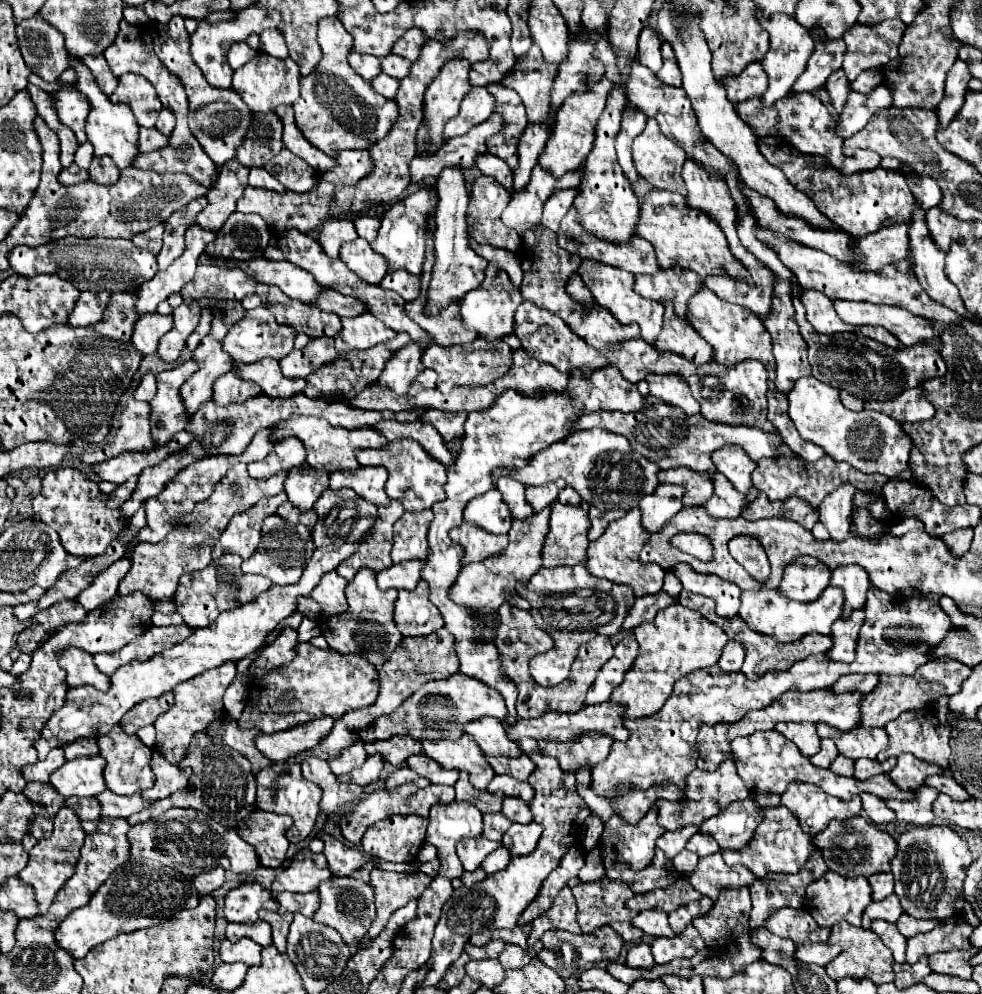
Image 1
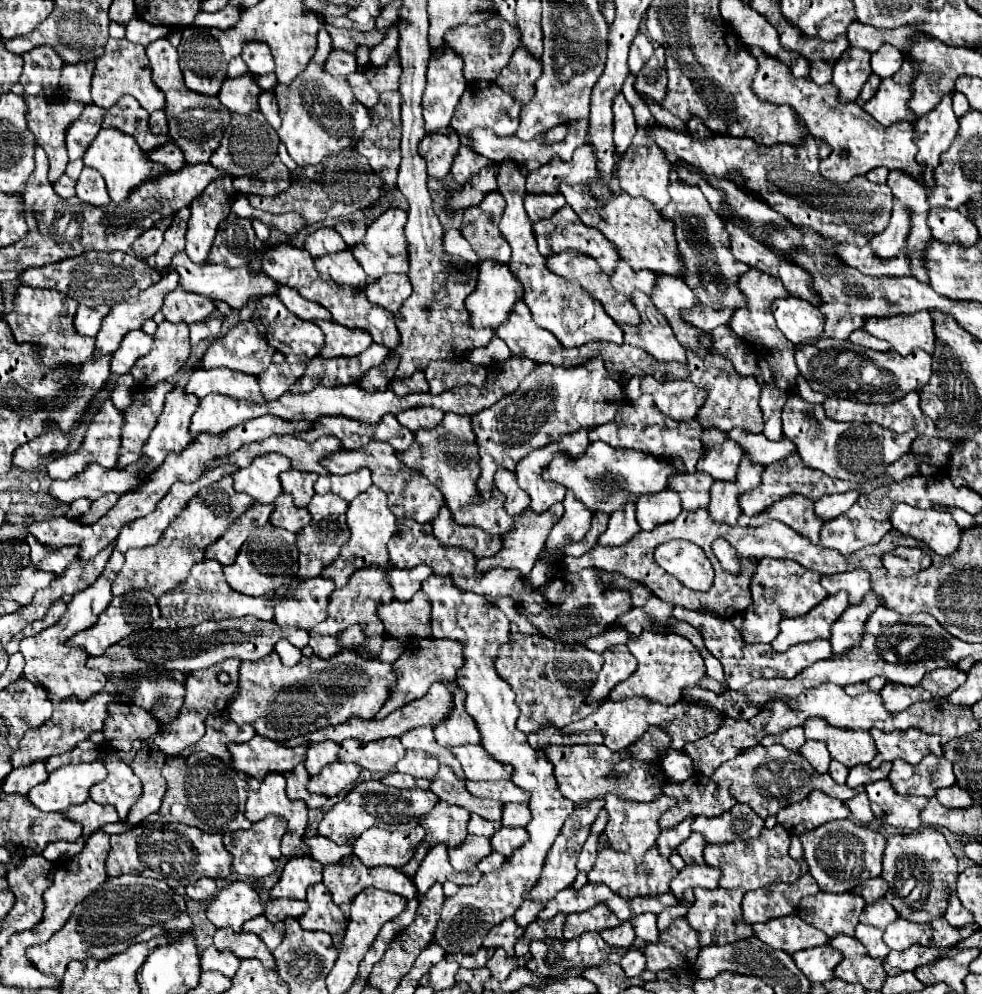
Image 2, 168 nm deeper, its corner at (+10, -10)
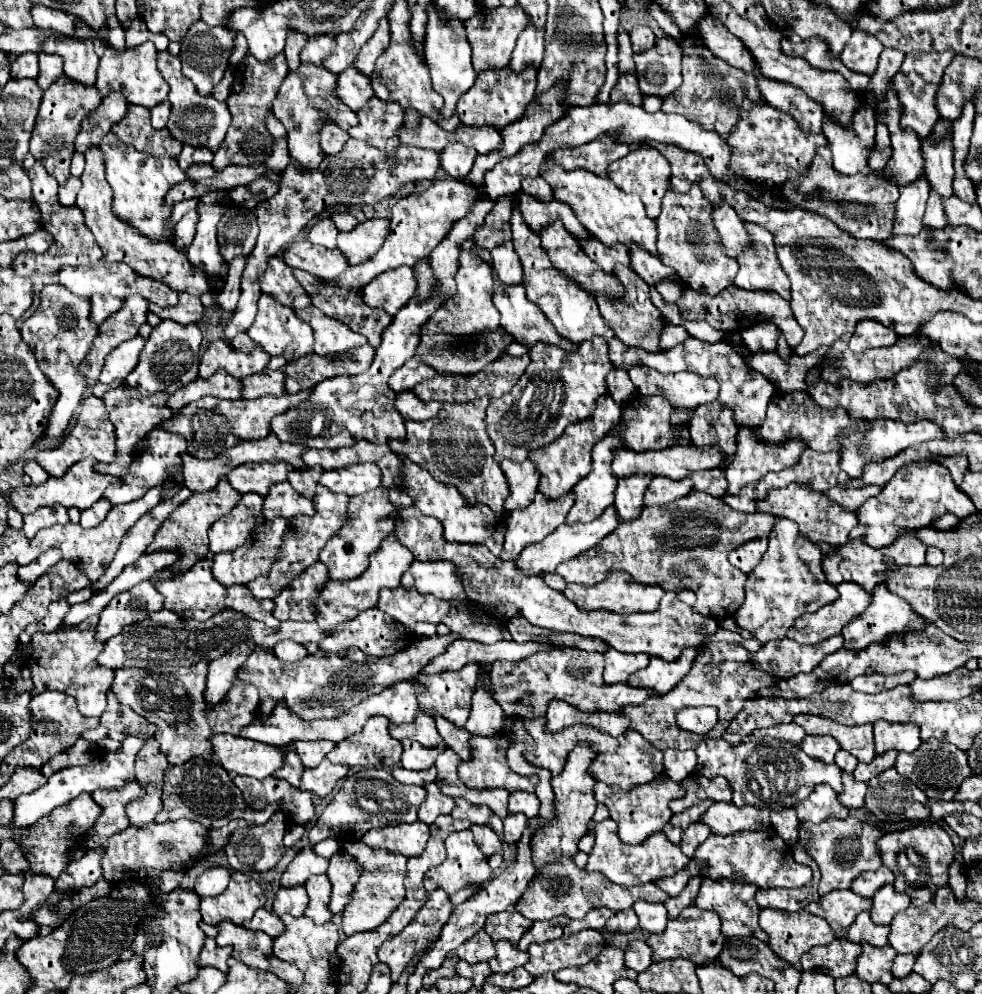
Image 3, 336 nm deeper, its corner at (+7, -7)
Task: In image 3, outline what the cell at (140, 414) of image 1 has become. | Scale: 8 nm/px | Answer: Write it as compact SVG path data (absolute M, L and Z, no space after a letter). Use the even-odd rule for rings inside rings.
M90 395L82 401L82 409L76 419L76 425L68 431L64 441L56 449L46 449L44 453L38 453L36 463L40 467L44 467L44 471L48 475L62 477L70 465L74 465L76 461L80 461L84 457L94 457L96 461L104 461L104 463L110 463L116 459L116 435L114 435L110 419L108 419L108 411L104 409L104 401L94 395Z

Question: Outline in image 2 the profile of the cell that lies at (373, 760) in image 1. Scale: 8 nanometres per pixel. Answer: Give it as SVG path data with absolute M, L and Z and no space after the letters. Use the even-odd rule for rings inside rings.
M329 764L329 768L323 768L317 776L311 776L309 792L325 794L325 796L337 796L345 788L351 788L357 784L361 774L361 768L357 764Z

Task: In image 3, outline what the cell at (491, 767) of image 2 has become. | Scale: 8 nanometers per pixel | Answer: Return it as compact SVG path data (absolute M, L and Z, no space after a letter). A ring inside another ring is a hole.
M434 717L436 721L436 727L438 727L438 733L440 737L444 739L444 743L460 755L462 761L468 761L470 757L470 749L468 749L468 739L470 739L470 733L464 729L464 727L456 727L452 725L452 721L444 719L444 717Z

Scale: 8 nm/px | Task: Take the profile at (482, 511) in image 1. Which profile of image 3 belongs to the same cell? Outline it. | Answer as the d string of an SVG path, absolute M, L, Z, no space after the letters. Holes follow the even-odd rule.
M480 397L470 403L444 403L440 413L428 421L406 421L406 437L400 451L412 463L428 469L440 483L456 485L468 503L484 503L500 515L508 497L508 483L500 463L494 461L492 441L486 433L488 401L488 397Z

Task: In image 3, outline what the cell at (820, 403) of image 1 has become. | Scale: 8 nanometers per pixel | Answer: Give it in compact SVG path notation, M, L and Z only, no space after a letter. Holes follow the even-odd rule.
M878 419L878 421L872 421L872 429L868 433L848 433L848 437L844 437L844 445L840 449L840 455L842 455L840 469L844 469L850 477L860 477L860 473L868 461L884 461L920 441L942 439L942 437L944 437L944 431L934 421L916 421L916 423L908 425L902 421Z

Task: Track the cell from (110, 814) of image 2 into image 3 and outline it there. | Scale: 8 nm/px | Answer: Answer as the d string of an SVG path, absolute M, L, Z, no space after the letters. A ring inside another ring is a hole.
M82 793L80 797L76 797L76 801L70 801L64 807L56 807L50 815L42 817L40 821L36 821L36 825L32 825L28 831L28 837L24 837L18 845L24 853L24 857L28 859L30 873L40 873L40 875L48 875L52 879L58 879L58 875L66 869L66 865L70 863L68 853L72 849L72 841L74 837L86 833L92 823L96 821L96 817L100 815L100 807L92 801L90 793Z

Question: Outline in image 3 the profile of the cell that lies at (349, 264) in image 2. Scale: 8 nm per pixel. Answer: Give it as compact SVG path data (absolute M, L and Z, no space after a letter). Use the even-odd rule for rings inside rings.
M308 239L294 241L284 251L284 261L292 269L312 273L318 279L338 277L348 267L344 255L338 249L324 249L322 245L312 245Z

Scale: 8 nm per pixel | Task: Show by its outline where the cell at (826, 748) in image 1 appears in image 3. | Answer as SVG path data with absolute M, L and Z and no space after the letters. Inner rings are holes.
M806 735L798 745L808 757L816 757L820 761L834 763L834 755L840 749L838 741L832 735Z

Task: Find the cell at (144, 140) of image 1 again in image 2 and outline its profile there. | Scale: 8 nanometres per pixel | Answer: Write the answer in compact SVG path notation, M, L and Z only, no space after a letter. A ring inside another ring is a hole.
M167 142L167 144L161 144L149 152L145 152L147 158L155 164L161 164L161 166L167 166L171 172L177 172L183 168L185 164L185 158L181 156L181 150L173 144L173 142Z

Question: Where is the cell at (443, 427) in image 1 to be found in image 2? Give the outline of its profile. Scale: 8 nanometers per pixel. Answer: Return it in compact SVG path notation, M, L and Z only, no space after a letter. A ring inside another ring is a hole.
M413 408L397 414L397 420L401 426L409 428L411 432L417 430L433 430L441 424L443 412L437 412L435 408Z

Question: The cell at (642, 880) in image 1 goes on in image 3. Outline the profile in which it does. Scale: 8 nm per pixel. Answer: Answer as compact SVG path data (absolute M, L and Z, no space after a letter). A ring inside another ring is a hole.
M610 817L596 823L592 827L594 833L594 847L588 855L588 871L600 871L604 873L610 881L618 883L618 885L644 885L656 879L664 879L664 877L672 877L676 871L684 869L684 865L690 861L688 857L684 857L684 853L680 851L678 845L674 845L662 831L652 833L646 841L638 843L638 845L626 845L618 839L618 825L616 821L612 821Z

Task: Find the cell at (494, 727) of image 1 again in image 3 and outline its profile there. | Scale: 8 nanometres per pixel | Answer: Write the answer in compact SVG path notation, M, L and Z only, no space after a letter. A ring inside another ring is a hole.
M468 663L464 665L460 671L444 671L438 675L424 675L418 673L412 683L420 683L424 687L424 691L418 695L418 703L420 709L428 715L442 715L448 721L452 721L454 725L464 725L468 715L470 715L470 705L472 705L472 693L476 687L477 677L480 671L478 663Z

